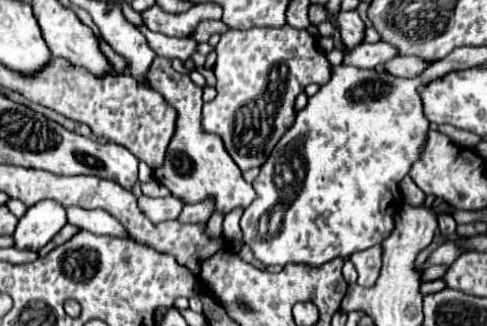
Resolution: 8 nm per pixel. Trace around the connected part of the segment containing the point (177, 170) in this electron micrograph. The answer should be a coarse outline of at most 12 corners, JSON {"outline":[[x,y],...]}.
{"outline":[[154,58],[148,82],[178,112],[160,184],[228,214],[254,200],[222,138],[202,88]]}

